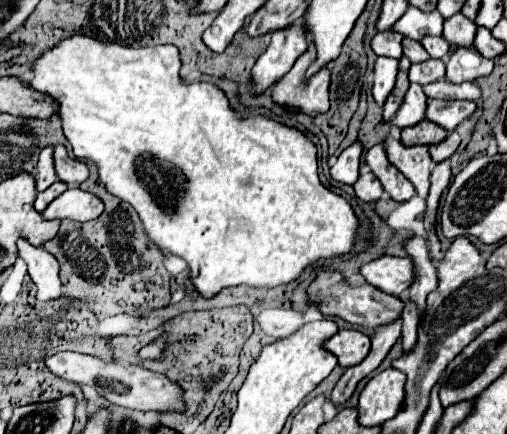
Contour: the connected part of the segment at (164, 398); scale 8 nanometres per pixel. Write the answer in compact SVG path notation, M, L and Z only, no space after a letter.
M59 352L49 356L45 364L53 374L65 380L95 386L97 392L111 404L135 408L135 410L159 410L159 412L179 412L179 414L187 412L183 388L177 382L169 380L165 374L151 372L139 364L123 366L119 362L103 362L101 358L95 358L91 354L81 354L81 352Z

